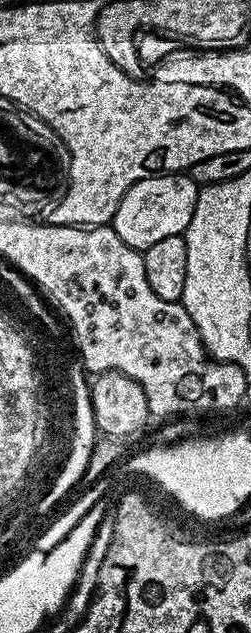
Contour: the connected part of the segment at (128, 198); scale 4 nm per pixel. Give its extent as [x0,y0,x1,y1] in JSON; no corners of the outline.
[112,173,199,252]

